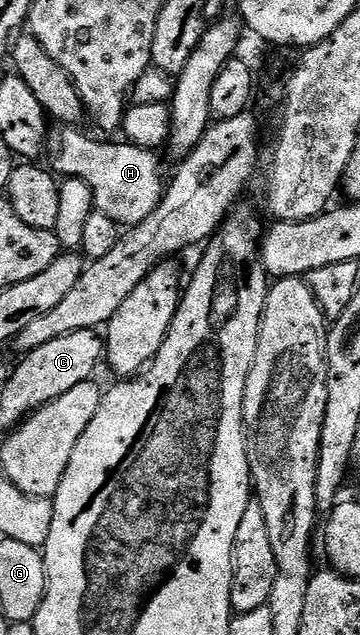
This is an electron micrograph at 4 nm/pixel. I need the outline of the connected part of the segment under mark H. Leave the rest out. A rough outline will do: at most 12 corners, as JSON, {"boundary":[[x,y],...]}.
{"boundary":[[66,128],[48,163],[119,227],[162,202],[153,150]]}

